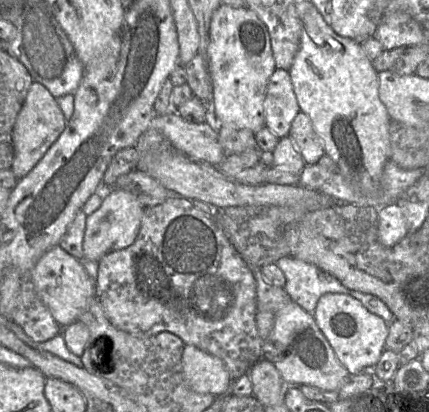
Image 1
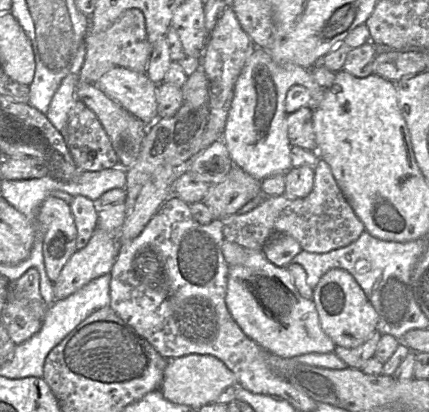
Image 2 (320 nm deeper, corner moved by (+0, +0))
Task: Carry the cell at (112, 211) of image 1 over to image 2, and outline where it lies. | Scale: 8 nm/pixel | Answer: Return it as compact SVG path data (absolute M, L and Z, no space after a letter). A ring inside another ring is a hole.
M96 227L88 244L74 252L53 283L55 300L65 299L90 281L110 274L119 246L117 237Z

